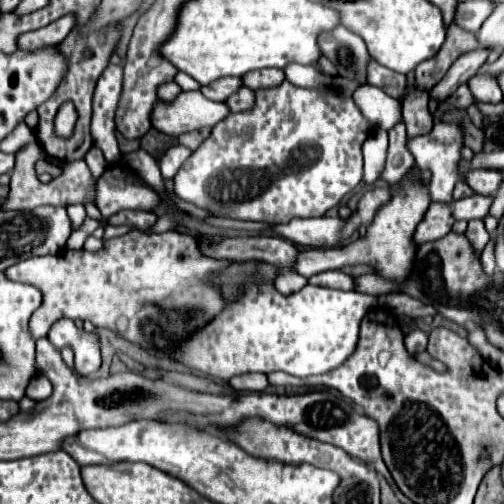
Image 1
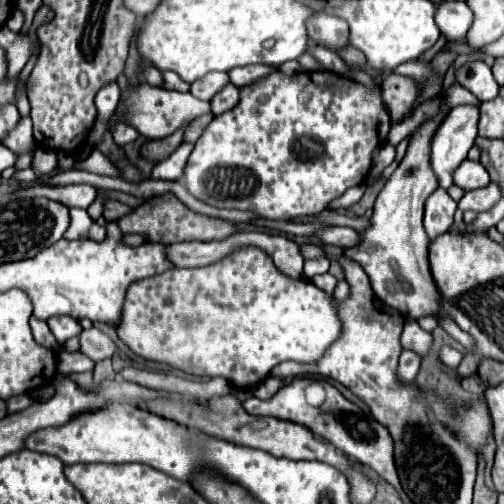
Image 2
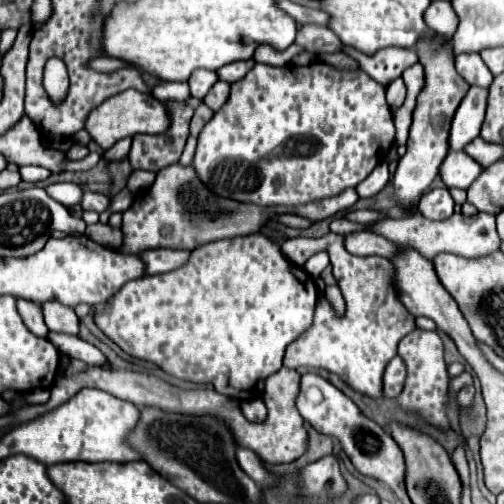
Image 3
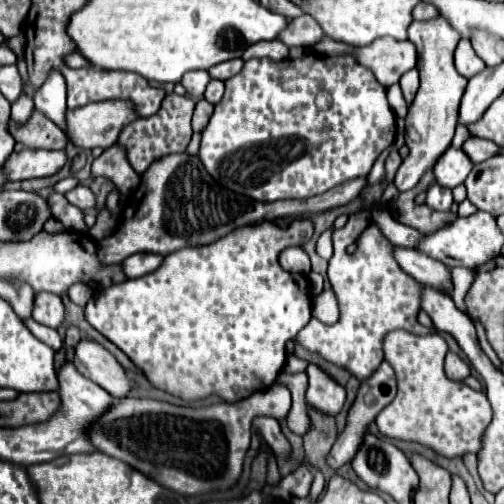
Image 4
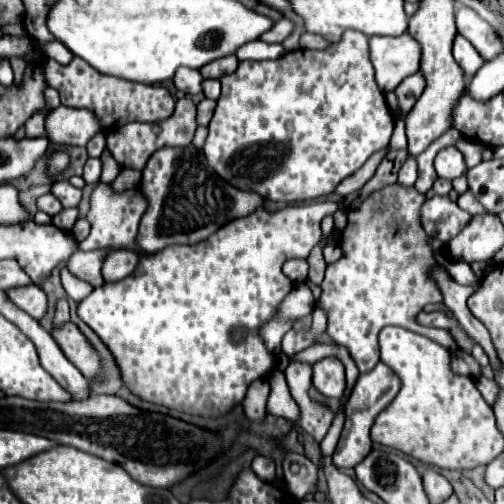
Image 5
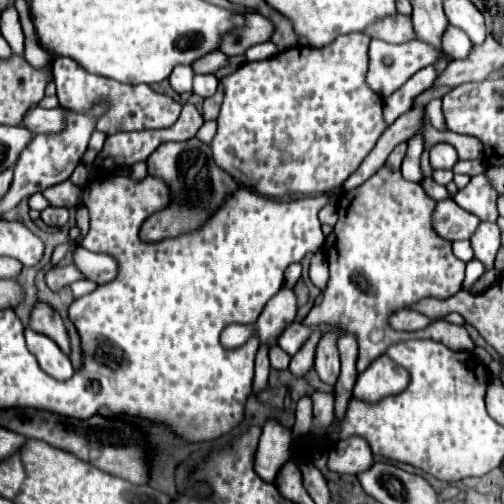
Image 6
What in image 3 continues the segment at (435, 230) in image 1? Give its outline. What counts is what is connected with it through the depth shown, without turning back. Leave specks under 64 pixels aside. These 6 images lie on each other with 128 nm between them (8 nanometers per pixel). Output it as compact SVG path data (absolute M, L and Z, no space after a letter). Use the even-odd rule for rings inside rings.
M434 188L434 190L428 190L420 198L418 210L428 220L446 220L454 212L454 200L452 200L448 188Z

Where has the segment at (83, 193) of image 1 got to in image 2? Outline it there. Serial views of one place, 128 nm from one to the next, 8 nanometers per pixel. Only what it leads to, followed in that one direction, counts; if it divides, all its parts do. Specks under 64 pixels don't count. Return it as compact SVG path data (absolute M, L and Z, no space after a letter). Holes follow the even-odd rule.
M20 116L20 124L8 132L8 136L2 140L4 146L14 150L18 154L16 170L28 168L34 156L34 136L32 136L32 122L30 116Z

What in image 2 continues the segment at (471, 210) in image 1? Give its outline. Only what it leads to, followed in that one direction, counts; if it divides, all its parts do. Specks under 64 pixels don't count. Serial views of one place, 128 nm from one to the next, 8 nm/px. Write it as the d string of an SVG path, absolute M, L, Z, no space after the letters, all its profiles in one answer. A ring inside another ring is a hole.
M490 182L488 186L484 188L478 188L478 190L470 190L462 196L462 200L458 202L458 208L464 212L464 210L476 210L476 212L484 212L488 208L492 208L498 200L502 198L502 192L500 192L500 186L496 182Z

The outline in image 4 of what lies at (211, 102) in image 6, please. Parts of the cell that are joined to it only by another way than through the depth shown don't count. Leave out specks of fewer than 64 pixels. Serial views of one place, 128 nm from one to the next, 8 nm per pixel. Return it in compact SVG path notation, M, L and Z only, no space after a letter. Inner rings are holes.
M200 100L196 102L196 110L194 110L194 118L192 118L192 128L194 132L202 132L212 116L212 110L214 106L208 102L208 100Z

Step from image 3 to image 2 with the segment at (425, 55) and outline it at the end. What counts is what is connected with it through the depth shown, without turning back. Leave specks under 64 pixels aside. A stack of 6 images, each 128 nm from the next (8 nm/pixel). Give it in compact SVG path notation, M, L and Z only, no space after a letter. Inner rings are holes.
M454 82L448 86L440 96L440 112L430 120L422 122L412 134L408 142L406 156L394 170L394 174L384 184L382 192L374 204L372 226L362 232L362 244L356 248L346 250L344 254L362 264L366 274L370 276L372 288L376 296L386 302L388 306L400 310L408 318L422 318L422 316L440 316L440 292L436 292L436 284L432 284L432 274L428 272L428 236L422 226L424 202L426 198L438 188L436 176L432 176L432 166L428 164L428 140L432 140L432 132L440 126L444 114L450 108L460 104L480 104L472 92L464 86Z

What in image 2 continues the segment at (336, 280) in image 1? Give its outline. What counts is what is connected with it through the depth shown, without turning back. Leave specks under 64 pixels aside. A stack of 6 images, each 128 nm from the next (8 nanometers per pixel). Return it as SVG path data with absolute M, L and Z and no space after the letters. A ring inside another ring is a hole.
M322 274L322 276L314 276L312 282L320 288L324 288L326 294L332 294L332 290L336 288L336 278L332 274Z

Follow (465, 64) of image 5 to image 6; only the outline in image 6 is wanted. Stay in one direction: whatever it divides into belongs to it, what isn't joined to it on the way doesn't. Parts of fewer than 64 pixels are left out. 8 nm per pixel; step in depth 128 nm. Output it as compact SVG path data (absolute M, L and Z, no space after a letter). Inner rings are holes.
M448 26L448 30L444 30L444 40L442 40L442 48L444 52L448 52L452 58L466 58L472 42L468 40L468 36L464 32L460 32L460 28L456 26Z

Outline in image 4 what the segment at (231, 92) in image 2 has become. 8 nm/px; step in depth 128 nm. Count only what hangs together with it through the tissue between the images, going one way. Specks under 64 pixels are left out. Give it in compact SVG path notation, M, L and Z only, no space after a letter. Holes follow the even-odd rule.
M210 80L208 88L204 92L204 98L208 102L212 102L212 104L218 104L220 98L222 98L222 94L224 94L224 82L222 80Z

